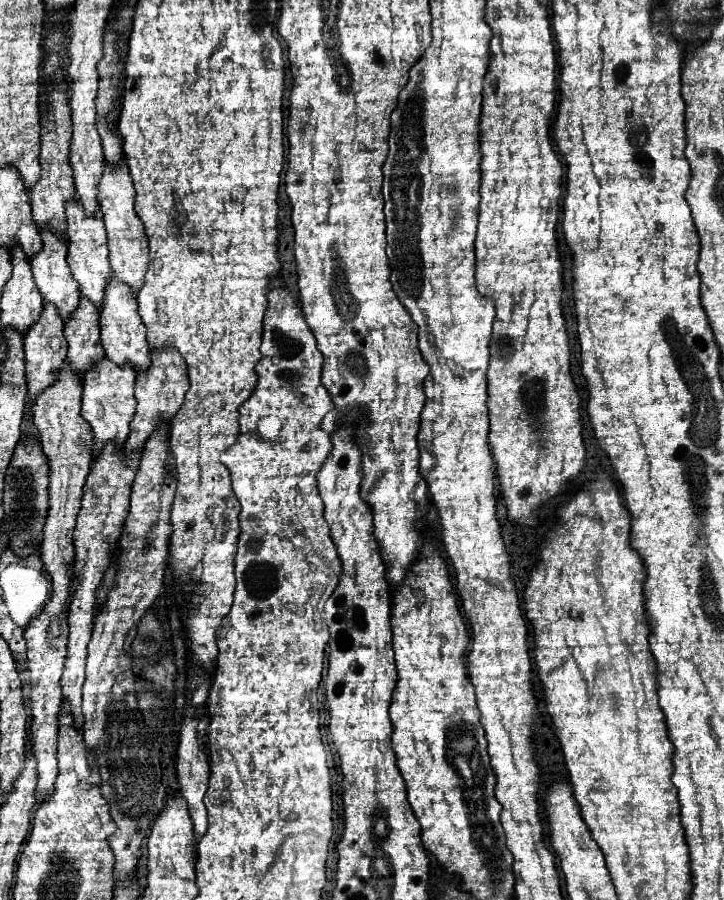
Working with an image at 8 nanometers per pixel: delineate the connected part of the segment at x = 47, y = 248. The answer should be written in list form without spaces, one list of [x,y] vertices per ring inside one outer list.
[[[44,229],[42,233],[44,249],[30,261],[34,281],[42,295],[44,305],[54,305],[58,315],[68,321],[78,309],[78,283],[74,283],[70,275],[70,267],[66,263],[68,243],[58,239],[52,231]]]

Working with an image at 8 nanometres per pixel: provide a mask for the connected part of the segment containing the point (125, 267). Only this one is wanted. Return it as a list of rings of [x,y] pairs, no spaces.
[[[122,163],[120,169],[112,169],[106,165],[104,175],[98,185],[98,199],[100,199],[100,211],[104,213],[104,223],[108,231],[108,251],[110,251],[110,265],[122,283],[130,285],[130,291],[136,295],[142,289],[142,279],[146,275],[146,267],[150,263],[150,249],[146,243],[144,223],[138,219],[134,211],[134,187],[128,173],[126,163]]]

